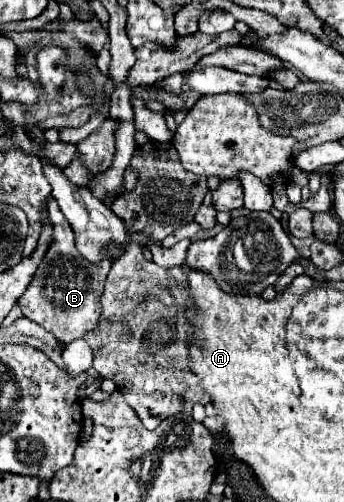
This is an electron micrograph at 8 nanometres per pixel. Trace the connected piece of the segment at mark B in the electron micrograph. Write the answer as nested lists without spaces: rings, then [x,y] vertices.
[[[53,195],[47,197],[47,211],[53,227],[53,241],[45,257],[41,259],[33,281],[29,283],[27,291],[21,295],[17,303],[23,311],[23,317],[39,323],[47,331],[51,331],[57,339],[71,343],[73,339],[83,337],[85,331],[97,325],[97,319],[101,315],[99,297],[105,287],[105,277],[111,269],[111,259],[103,257],[99,263],[85,261],[75,247],[73,227],[67,223]]]

